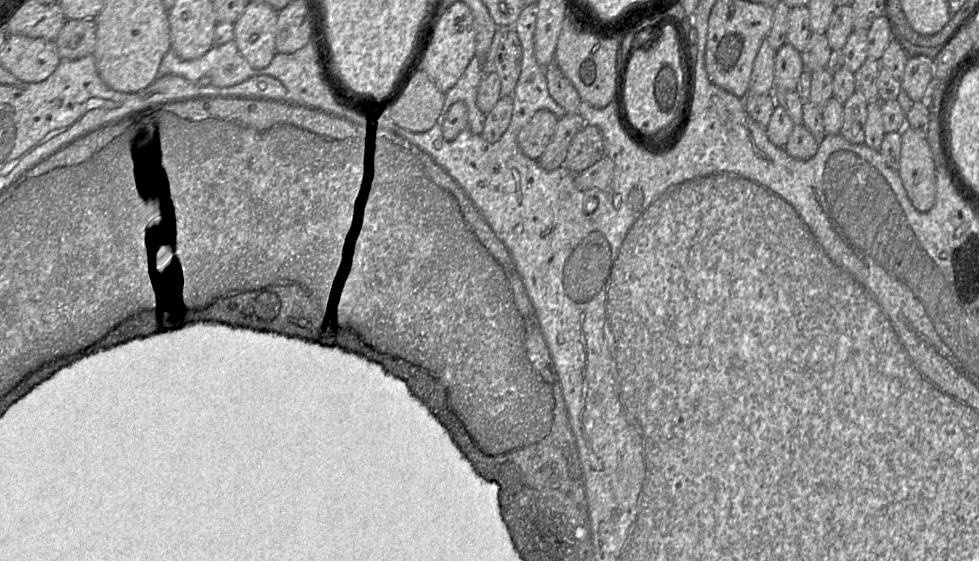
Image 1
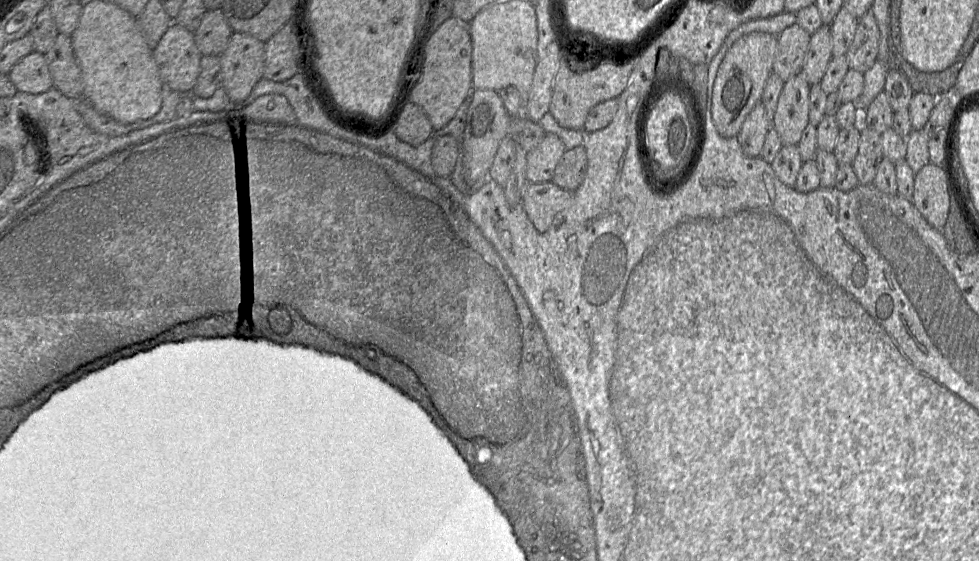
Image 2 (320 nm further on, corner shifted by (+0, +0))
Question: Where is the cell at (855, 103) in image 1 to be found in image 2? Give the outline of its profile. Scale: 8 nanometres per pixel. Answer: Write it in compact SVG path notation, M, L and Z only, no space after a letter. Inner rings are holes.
M861 125L859 150L852 163L860 184L873 184L883 158L881 133L870 127L862 127Z

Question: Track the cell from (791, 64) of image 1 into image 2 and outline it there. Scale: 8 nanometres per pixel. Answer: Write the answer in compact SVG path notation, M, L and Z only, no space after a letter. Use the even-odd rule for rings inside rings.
M802 73L784 82L772 121L782 145L798 145L809 122L810 84Z

